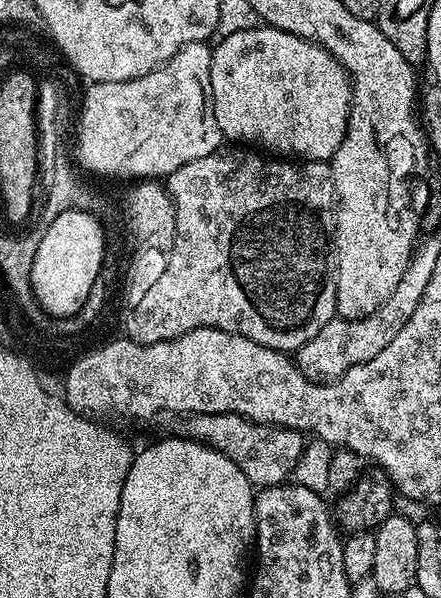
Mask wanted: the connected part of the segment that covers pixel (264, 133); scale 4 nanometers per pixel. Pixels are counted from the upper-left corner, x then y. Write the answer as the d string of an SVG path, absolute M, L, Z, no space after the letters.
M259 27L240 28L212 48L210 99L221 137L280 158L331 161L338 146L342 146L352 105L352 81L348 72L322 46L286 30Z

